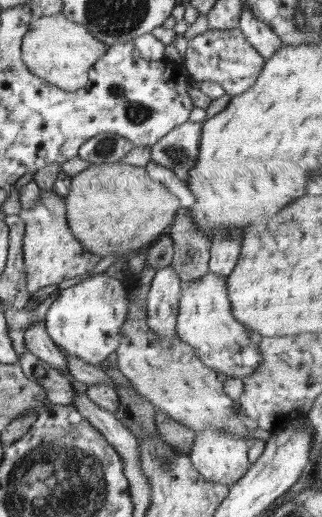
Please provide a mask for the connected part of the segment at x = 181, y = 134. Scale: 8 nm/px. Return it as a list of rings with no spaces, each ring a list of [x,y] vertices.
[[[187,121],[170,130],[163,138],[151,145],[150,162],[164,166],[175,173],[175,176],[187,184],[190,170],[195,166],[199,156],[202,124]]]

